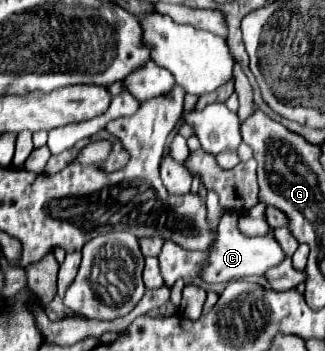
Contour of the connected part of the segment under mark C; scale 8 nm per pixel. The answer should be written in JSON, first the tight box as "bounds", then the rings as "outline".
{"bounds":[200,211,286,283],"outline":[[[224,211],[220,225],[218,225],[218,241],[208,251],[208,263],[202,269],[200,277],[206,283],[230,283],[230,281],[236,281],[236,279],[262,275],[270,267],[278,265],[284,257],[286,257],[284,251],[278,247],[278,243],[276,243],[276,239],[272,239],[272,235],[246,237],[238,229],[238,217],[230,215],[230,211]]]}

